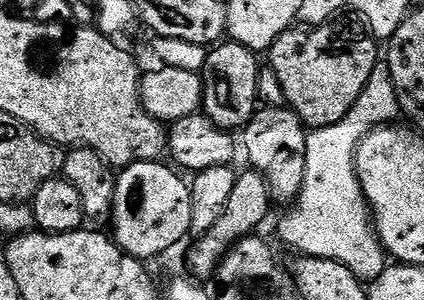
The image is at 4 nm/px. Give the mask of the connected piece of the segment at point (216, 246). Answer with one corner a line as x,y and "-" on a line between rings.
254,170
240,171
235,178
235,185
233,186
233,194
229,198
229,202
225,206
225,210
221,214
221,218
217,218
217,226
213,226
213,230
209,230
203,236
198,237
195,249
191,252
191,272
190,275
195,278
203,278
199,276
214,277
218,273
220,264
223,263
224,256
228,251
235,247
240,240
243,240
249,235
258,233
259,227
267,220
267,211
273,207
271,198
271,186
267,183
267,178
261,173

